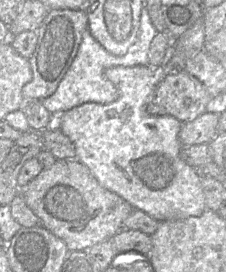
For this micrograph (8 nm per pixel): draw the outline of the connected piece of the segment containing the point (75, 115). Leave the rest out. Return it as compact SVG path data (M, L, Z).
M200 18L174 40L174 53L167 65L113 66L106 69L105 77L119 92L115 101L109 104L83 103L52 118L54 122L52 125L57 126L73 142L76 150L75 158L88 167L102 187L116 193L134 209L147 213L159 222L199 216L207 209L200 172L181 158L183 145L179 140L179 132L183 123L173 116L152 116L145 111L147 103L163 77L170 72L184 70L187 61L203 50L203 46L204 20Z

